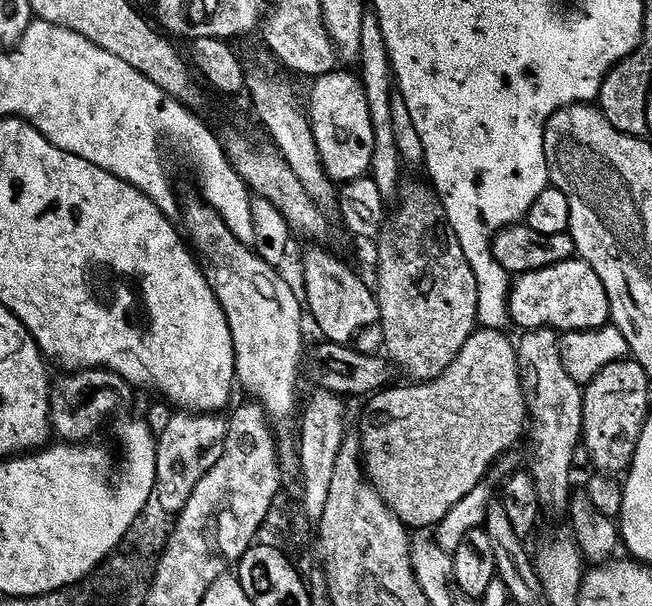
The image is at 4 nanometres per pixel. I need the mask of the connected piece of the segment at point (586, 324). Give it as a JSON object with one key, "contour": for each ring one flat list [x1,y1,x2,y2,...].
{"contour":[[579,258,558,262,542,270,519,273,510,284,508,314,511,323,521,330,553,329,560,334,595,332,612,319,610,298,606,286,602,286,602,278]]}

